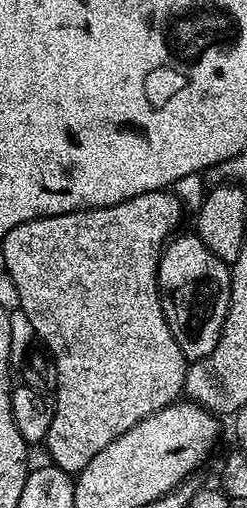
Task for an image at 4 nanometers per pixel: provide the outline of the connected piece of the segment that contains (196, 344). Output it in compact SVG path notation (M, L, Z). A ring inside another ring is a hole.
M179 233L168 242L159 259L159 294L169 329L189 361L213 353L231 300L231 267L213 253L198 235Z

